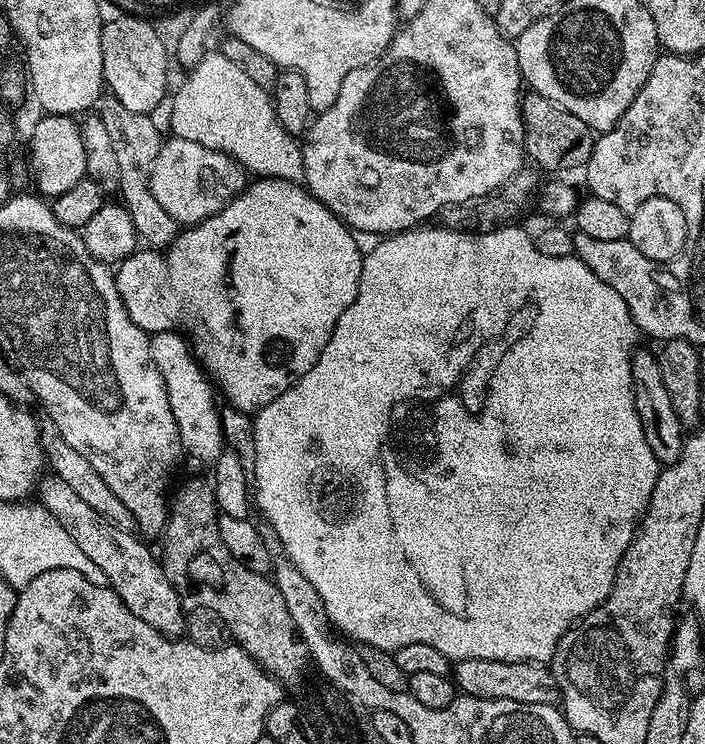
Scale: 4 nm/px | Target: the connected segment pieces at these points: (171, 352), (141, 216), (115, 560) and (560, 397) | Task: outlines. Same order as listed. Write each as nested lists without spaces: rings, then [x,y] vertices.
[[[179,331],[154,332],[149,339],[150,354],[153,364],[165,382],[170,410],[173,412],[174,422],[177,423],[180,442],[185,453],[188,452],[196,460],[201,460],[207,466],[216,463],[221,452],[225,451],[224,425],[221,411],[212,398],[209,379],[201,365],[192,358],[187,344],[180,337]]]
[[[114,98],[103,101],[98,115],[105,123],[106,131],[110,134],[111,144],[115,149],[115,157],[118,158],[119,189],[118,196],[125,210],[130,214],[134,222],[134,230],[141,241],[144,240],[149,249],[164,250],[176,239],[178,225],[166,210],[162,210],[158,198],[150,190],[150,178],[154,170],[154,160],[158,158],[158,150],[162,143],[160,128],[151,119],[147,112],[135,112],[126,106],[122,106]]]
[[[48,474],[41,479],[38,500],[48,513],[58,518],[58,522],[62,522],[66,534],[70,534],[70,538],[78,542],[82,554],[88,555],[90,562],[94,562],[94,566],[98,566],[98,570],[106,574],[108,587],[116,591],[118,598],[122,598],[130,614],[138,614],[142,622],[154,626],[154,630],[169,638],[185,635],[186,620],[182,612],[180,616],[182,598],[166,578],[164,565],[158,559],[157,553],[155,556],[143,544],[145,541],[139,535],[118,530],[118,526],[106,522],[102,514],[96,513],[91,506],[86,506],[86,502],[82,502],[82,498],[78,498],[78,494],[74,494],[74,490],[70,490],[70,486],[66,486],[66,482],[62,482],[62,478],[57,476]]]
[[[417,226],[406,232],[389,235],[381,244],[367,249],[364,265],[360,275],[358,294],[354,302],[338,318],[334,330],[330,334],[330,342],[322,350],[318,362],[290,390],[286,390],[274,402],[260,409],[254,416],[254,431],[256,433],[256,484],[254,480],[254,504],[264,515],[263,519],[278,534],[284,547],[284,555],[302,574],[306,574],[306,582],[318,590],[318,598],[326,606],[328,619],[337,629],[340,628],[345,637],[353,641],[361,640],[361,645],[369,648],[381,648],[384,652],[395,653],[396,648],[408,648],[411,644],[425,644],[444,656],[449,656],[452,662],[469,660],[470,658],[486,658],[502,662],[548,662],[556,644],[577,622],[584,619],[587,612],[597,608],[609,594],[616,581],[616,567],[626,554],[632,537],[636,535],[637,527],[648,511],[648,503],[654,494],[654,486],[658,482],[658,474],[662,467],[656,455],[646,446],[646,434],[641,434],[642,422],[636,420],[632,411],[632,400],[629,396],[628,383],[628,349],[637,345],[638,329],[632,320],[626,302],[598,274],[594,274],[575,255],[566,257],[547,257],[540,254],[531,235],[524,233],[520,226],[501,226],[491,230],[474,232],[455,232],[443,226]]]

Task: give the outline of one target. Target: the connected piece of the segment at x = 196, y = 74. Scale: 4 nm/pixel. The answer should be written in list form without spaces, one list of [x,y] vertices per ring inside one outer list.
[[[213,50],[189,74],[188,81],[172,100],[171,135],[225,152],[257,177],[288,180],[291,184],[303,181],[304,149],[297,137],[280,125],[271,95],[259,88],[254,78],[246,78],[243,70],[223,51]]]

